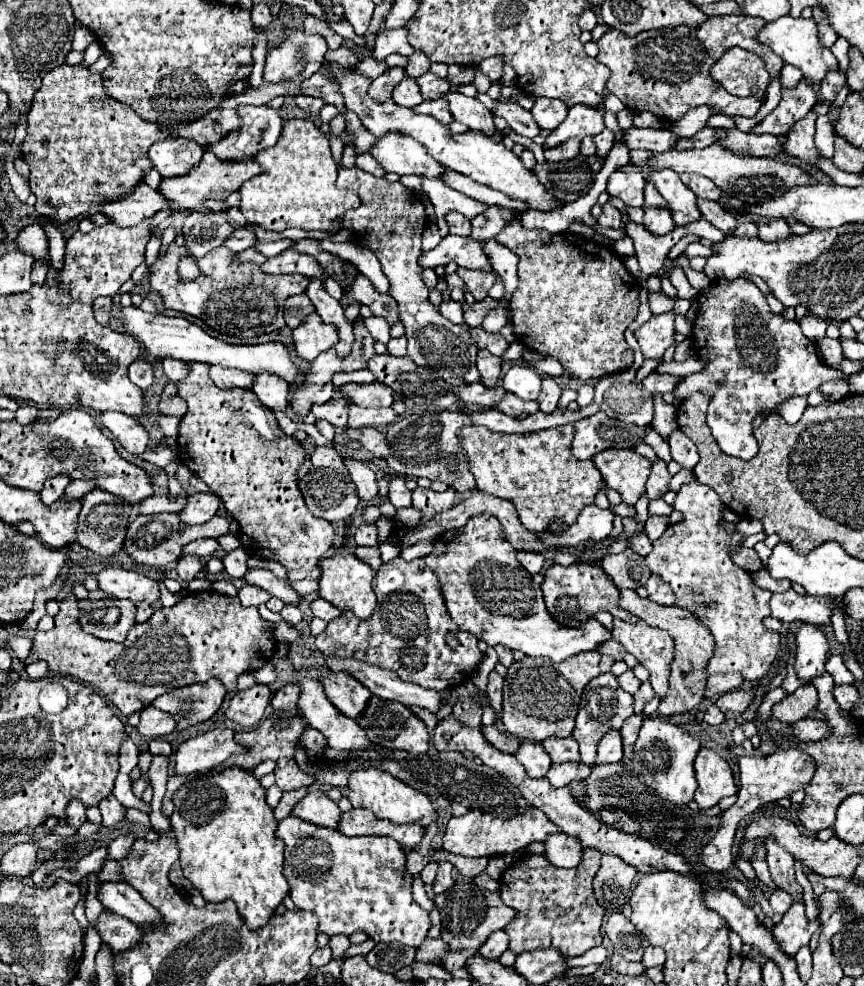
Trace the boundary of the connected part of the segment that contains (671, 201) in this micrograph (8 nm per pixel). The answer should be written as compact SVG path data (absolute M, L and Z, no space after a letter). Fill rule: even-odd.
M645 172L645 180L653 182L667 201L675 226L685 226L701 218L695 202L697 196L679 180L675 172Z

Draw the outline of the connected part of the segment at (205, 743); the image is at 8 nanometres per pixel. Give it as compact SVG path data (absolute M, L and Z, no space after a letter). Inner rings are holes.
M215 728L195 738L185 740L177 748L175 774L187 776L193 772L205 772L221 766L231 754L243 754L247 748L235 740L235 732L229 728Z

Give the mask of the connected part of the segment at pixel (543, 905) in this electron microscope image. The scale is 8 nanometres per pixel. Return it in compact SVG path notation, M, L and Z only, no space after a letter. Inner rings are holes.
M587 848L577 868L557 868L545 856L531 854L511 864L501 876L501 900L517 910L515 920L505 926L509 934L509 950L517 954L539 948L557 948L567 956L579 956L601 944L601 926L605 910L595 902L593 878L599 870L601 854Z

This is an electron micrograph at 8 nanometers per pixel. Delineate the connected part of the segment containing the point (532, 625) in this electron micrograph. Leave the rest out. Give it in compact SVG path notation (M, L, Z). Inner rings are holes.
M477 514L469 522L453 530L449 540L443 540L443 554L425 556L425 564L437 574L447 610L461 630L469 630L487 646L503 644L511 650L521 650L527 656L545 656L553 662L563 662L575 654L597 650L611 640L611 630L595 618L589 622L567 628L551 618L545 608L541 586L531 580L531 574L517 562L517 550L501 538L503 528L491 514Z

